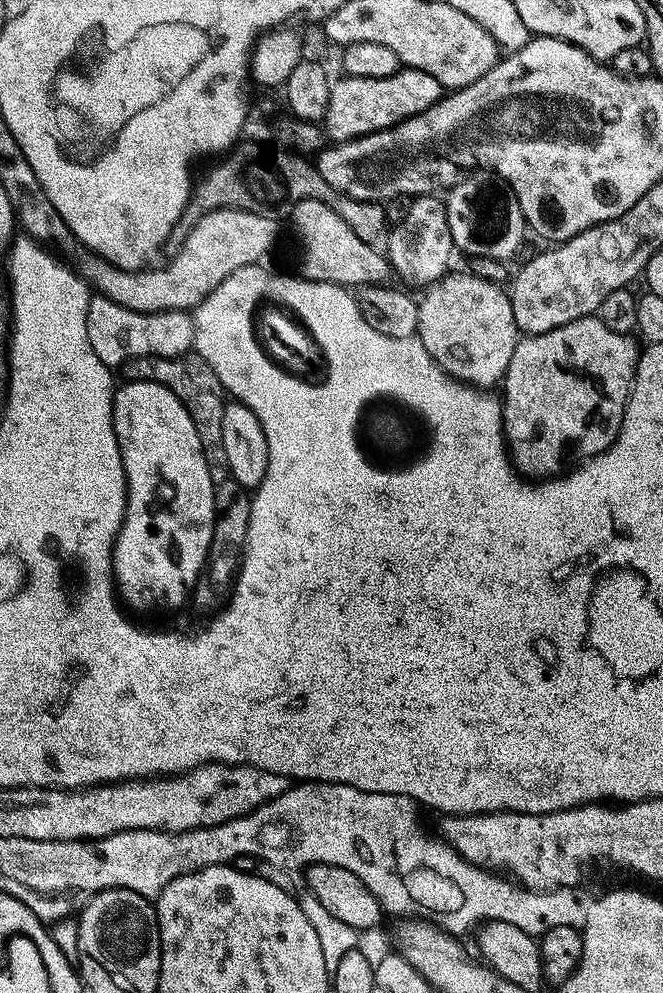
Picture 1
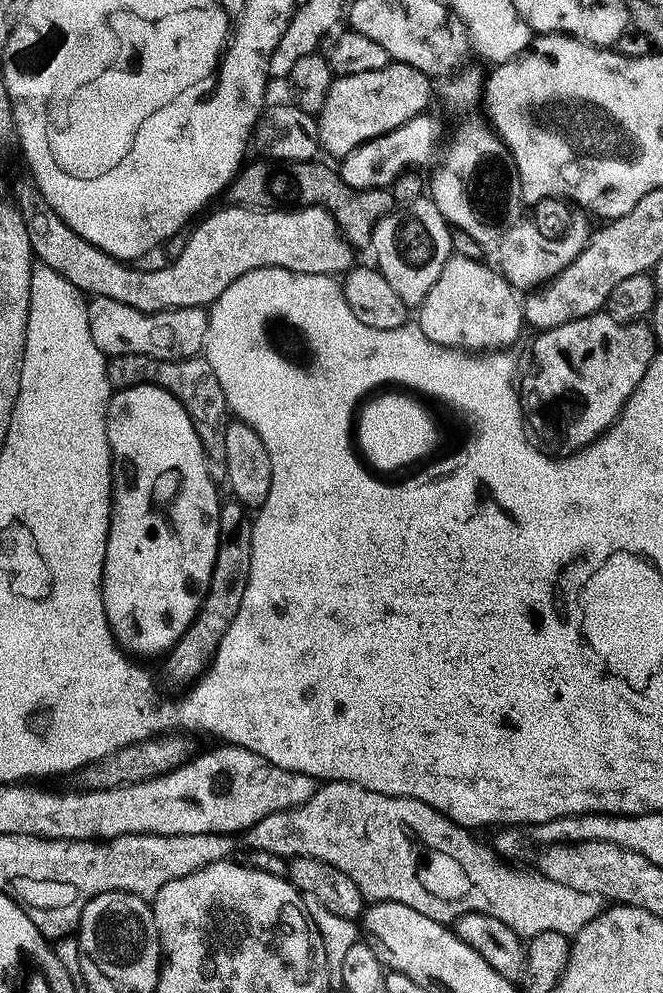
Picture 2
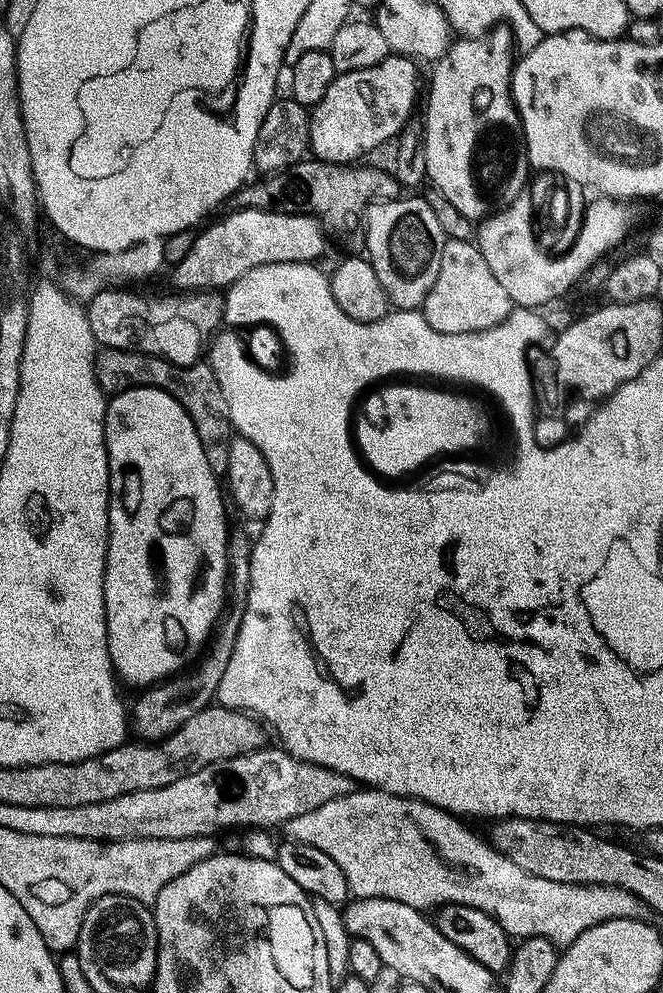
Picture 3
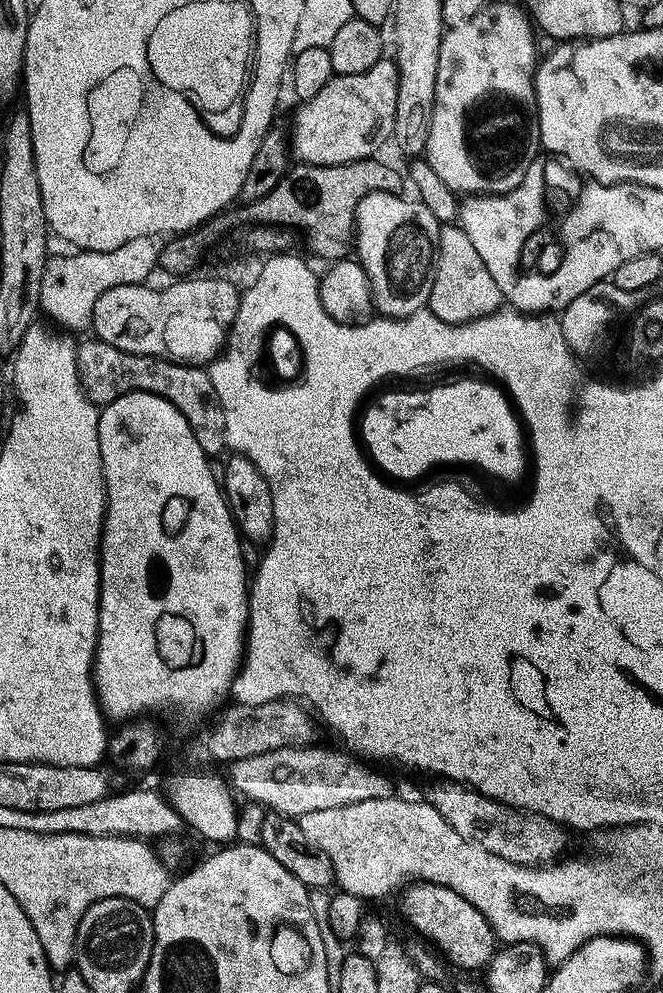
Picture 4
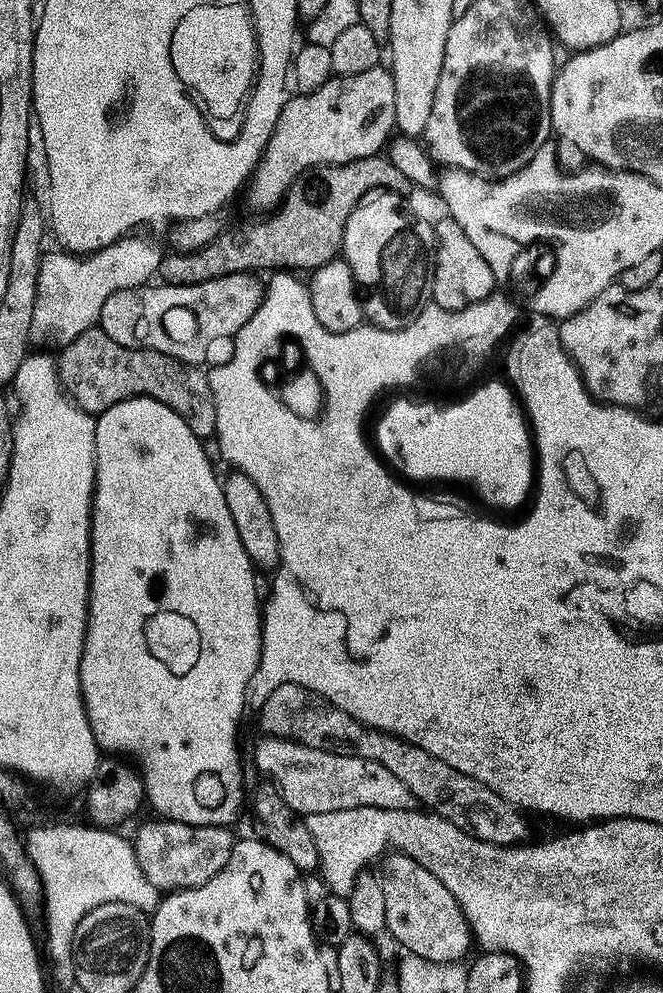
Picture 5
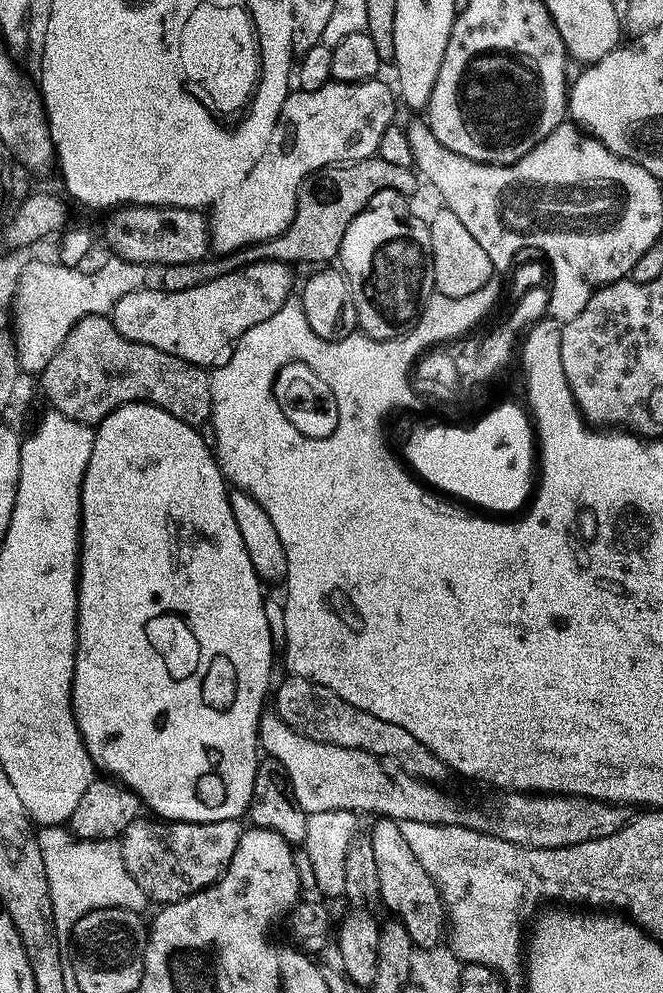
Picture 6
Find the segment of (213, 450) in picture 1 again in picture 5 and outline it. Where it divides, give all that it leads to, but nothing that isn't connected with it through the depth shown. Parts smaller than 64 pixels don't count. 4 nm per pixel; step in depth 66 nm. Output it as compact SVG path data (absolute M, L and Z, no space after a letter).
M97 326L59 353L58 367L65 393L93 418L99 418L106 410L114 410L122 402L150 398L162 402L162 406L170 406L199 440L208 442L216 435L218 406L214 402L214 390L208 381L208 372L197 365L183 364L181 360L145 348L118 346L110 334Z

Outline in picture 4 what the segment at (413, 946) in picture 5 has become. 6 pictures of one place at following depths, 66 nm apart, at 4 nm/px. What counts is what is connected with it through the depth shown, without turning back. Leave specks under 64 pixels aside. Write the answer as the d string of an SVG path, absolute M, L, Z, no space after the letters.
M416 882L403 889L403 896L404 901L401 902L400 908L404 911L409 926L422 939L429 940L441 957L444 955L450 963L466 972L476 972L479 968L480 971L487 969L495 960L498 951L496 931L490 926L482 910L466 902L462 894L454 894L454 890L446 886Z

